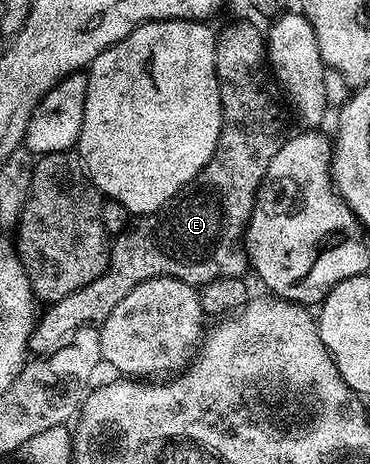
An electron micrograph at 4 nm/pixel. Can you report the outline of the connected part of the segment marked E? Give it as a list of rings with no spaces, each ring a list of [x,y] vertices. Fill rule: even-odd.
[[[231,23],[223,32],[218,32],[215,41],[215,68],[219,78],[223,128],[213,157],[199,170],[197,177],[190,179],[186,187],[182,187],[178,195],[174,195],[164,207],[132,222],[126,232],[118,236],[116,243],[119,244],[116,247],[114,244],[109,251],[107,270],[101,277],[97,277],[97,281],[61,297],[61,301],[50,304],[46,308],[47,312],[38,316],[29,344],[36,356],[49,355],[78,327],[102,324],[109,313],[117,309],[117,301],[122,301],[125,293],[129,293],[135,284],[143,283],[146,279],[169,275],[183,283],[202,285],[221,277],[237,279],[248,274],[249,260],[245,246],[247,223],[251,219],[255,199],[259,195],[259,187],[263,184],[269,165],[289,138],[288,108],[267,62],[267,40],[264,32],[259,32],[253,24]]]

